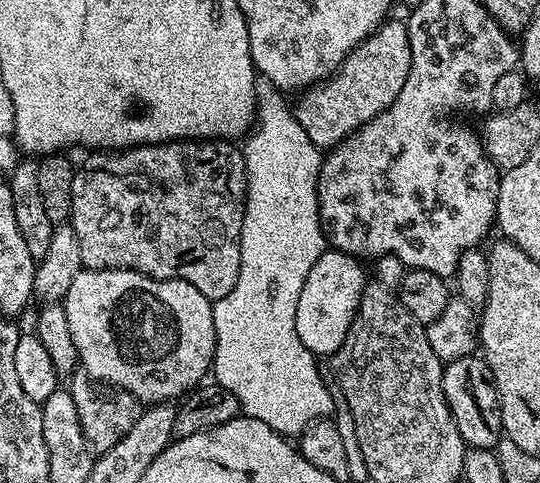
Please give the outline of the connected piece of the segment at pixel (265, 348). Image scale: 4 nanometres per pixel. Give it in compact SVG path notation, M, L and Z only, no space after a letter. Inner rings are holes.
M280 98L259 99L258 121L247 142L248 147L245 145L242 150L248 193L240 233L238 284L234 284L229 294L212 302L216 329L214 378L216 374L215 381L238 396L240 409L247 417L262 420L262 424L285 436L299 436L311 422L327 419L333 413L334 394L324 387L324 378L316 367L318 358L307 350L295 332L298 296L311 266L326 249L326 235L320 224L320 205L316 195L322 154L302 124L298 124L289 103L287 106Z

